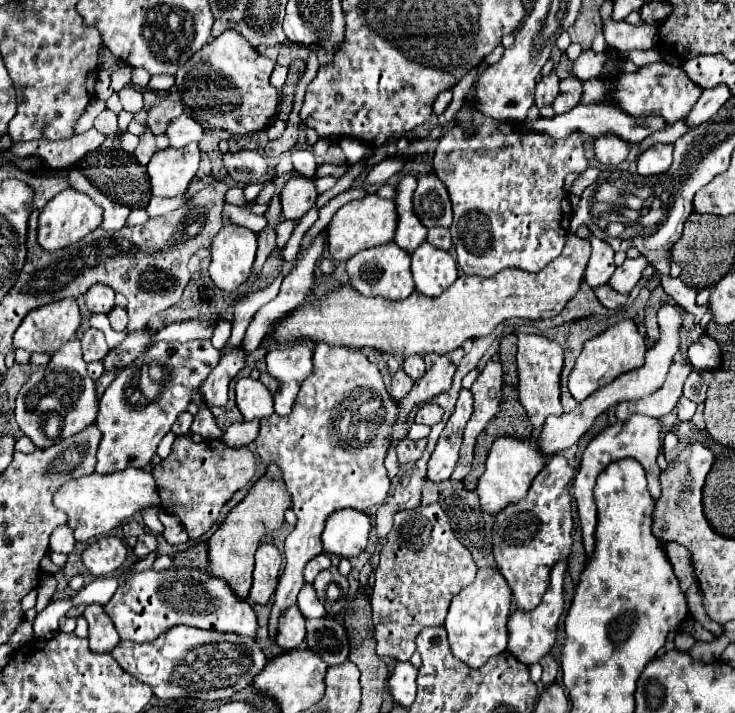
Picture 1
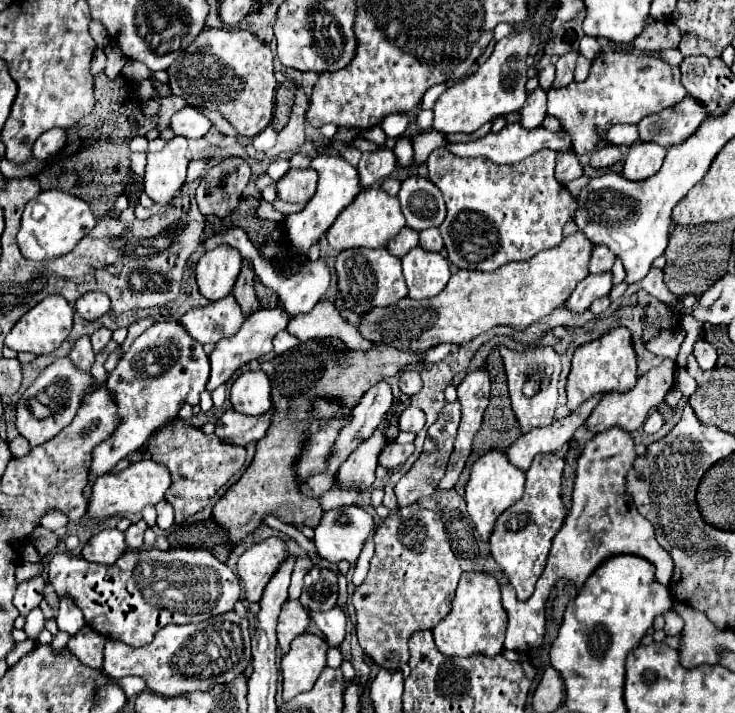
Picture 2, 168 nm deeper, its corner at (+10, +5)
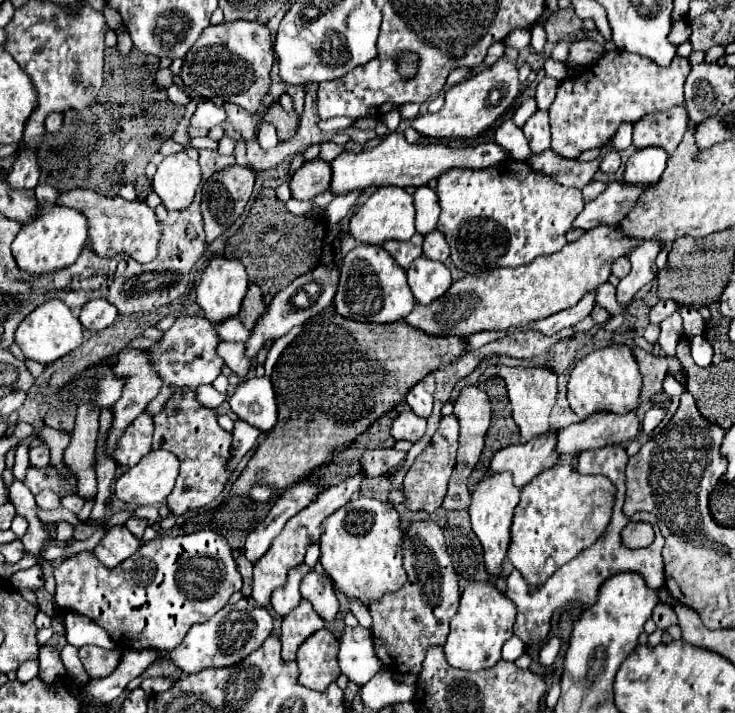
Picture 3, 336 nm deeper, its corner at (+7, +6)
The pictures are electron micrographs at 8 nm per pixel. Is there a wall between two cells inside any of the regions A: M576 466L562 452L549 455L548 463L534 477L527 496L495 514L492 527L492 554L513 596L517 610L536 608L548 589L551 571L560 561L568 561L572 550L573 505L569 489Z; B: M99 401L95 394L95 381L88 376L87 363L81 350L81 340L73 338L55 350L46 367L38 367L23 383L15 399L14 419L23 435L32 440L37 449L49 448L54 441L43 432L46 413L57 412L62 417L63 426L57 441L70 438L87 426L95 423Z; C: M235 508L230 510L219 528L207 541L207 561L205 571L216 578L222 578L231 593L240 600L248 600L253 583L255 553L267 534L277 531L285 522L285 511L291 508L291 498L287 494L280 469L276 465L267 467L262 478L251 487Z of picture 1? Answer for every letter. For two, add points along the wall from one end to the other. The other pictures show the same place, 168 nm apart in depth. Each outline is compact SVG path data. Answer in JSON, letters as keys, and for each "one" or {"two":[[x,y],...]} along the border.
{"A":"one","B":"one","C":"one"}

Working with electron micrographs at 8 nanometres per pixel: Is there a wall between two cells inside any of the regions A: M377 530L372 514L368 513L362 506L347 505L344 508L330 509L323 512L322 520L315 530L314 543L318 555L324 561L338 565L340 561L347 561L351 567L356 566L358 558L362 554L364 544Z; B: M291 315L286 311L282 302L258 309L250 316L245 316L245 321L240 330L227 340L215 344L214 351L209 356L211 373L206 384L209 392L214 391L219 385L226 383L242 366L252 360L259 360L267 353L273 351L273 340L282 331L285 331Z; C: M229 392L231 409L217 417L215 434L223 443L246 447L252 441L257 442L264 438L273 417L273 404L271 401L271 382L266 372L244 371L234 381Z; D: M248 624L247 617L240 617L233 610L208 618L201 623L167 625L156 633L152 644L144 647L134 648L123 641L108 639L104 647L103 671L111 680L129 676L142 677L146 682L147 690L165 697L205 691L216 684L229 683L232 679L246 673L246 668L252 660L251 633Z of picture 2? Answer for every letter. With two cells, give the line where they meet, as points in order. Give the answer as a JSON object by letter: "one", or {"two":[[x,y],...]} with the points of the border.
{"A":"one","B":"one","C":{"two":[[272,408],[262,415],[246,415],[242,412],[237,412],[233,408],[231,409]]},"D":"one"}

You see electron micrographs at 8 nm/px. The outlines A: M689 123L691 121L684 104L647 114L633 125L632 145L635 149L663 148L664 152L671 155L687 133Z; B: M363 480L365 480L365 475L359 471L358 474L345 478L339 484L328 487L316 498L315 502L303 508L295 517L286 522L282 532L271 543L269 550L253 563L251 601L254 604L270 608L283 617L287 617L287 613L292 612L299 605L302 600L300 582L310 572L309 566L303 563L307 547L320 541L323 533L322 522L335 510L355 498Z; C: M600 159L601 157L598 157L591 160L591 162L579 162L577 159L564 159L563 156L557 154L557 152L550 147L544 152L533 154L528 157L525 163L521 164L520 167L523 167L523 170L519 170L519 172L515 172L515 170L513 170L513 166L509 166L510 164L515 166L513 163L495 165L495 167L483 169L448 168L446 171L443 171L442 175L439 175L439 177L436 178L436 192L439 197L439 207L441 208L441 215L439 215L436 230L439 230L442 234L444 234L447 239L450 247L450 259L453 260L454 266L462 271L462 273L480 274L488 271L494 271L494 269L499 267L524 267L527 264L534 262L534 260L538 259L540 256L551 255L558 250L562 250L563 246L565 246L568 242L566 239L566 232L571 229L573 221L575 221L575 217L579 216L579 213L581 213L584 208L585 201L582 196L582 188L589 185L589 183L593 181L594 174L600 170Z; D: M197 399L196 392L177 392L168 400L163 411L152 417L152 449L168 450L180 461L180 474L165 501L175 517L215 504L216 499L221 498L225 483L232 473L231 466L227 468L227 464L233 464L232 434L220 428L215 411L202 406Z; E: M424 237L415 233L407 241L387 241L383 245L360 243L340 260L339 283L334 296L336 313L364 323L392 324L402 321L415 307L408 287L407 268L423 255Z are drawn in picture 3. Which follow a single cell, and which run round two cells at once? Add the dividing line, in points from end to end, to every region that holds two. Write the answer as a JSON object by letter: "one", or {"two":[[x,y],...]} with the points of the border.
{"A":"one","B":{"two":[[302,563],[295,566],[286,575],[283,585],[277,587],[271,593],[269,607]]},"C":{"two":[[525,162],[535,170],[546,172],[556,182],[564,186],[581,189]]},"D":"one","E":{"two":[[383,245],[382,247],[405,271]]}}

